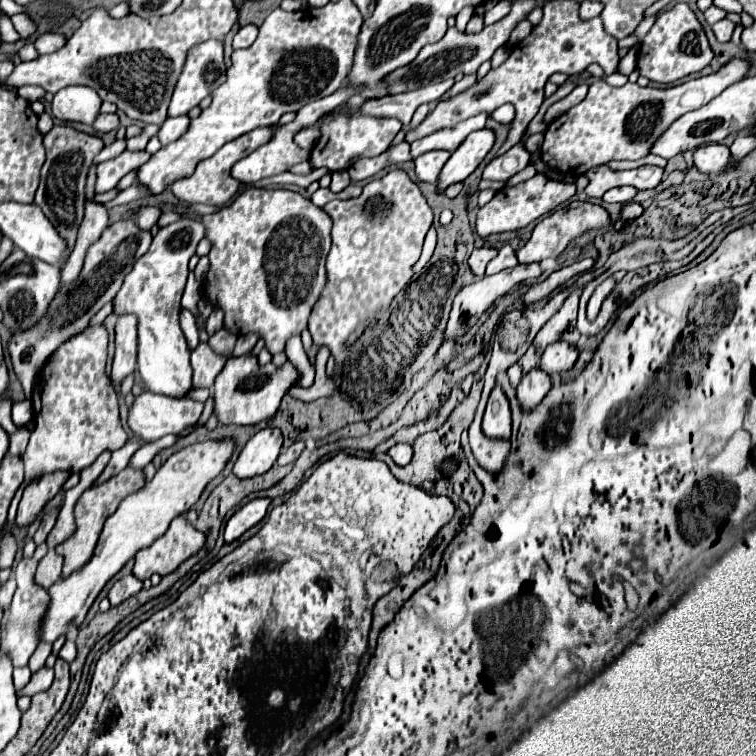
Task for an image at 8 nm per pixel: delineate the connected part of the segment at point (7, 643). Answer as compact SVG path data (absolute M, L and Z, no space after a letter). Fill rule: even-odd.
M17 582L17 590L11 606L7 608L7 630L1 642L1 648L11 656L13 666L27 666L31 654L41 640L41 620L49 608L49 592L35 582Z

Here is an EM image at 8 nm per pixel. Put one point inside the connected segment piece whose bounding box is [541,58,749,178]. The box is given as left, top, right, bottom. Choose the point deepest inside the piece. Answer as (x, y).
(611, 123)

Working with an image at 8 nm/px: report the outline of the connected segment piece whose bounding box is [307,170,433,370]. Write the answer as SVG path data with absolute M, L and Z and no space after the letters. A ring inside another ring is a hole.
M393 170L387 176L369 182L359 198L353 200L333 200L323 206L323 210L333 220L333 246L327 256L327 284L315 302L311 316L309 316L309 332L317 346L327 346L331 356L335 358L339 370L349 356L349 348L345 342L349 334L357 328L359 322L375 318L379 310L389 308L391 300L403 290L403 286L413 278L413 266L421 256L421 246L425 240L427 230L433 224L433 210L429 208L427 200L421 196L419 188L403 170ZM361 230L361 244L355 242L355 232Z

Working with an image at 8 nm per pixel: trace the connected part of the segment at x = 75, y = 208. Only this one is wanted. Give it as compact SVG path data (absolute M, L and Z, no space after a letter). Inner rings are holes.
M57 124L47 134L47 178L41 178L39 190L35 194L35 204L57 228L59 236L65 236L65 240L69 240L69 252L73 252L73 244L77 240L77 228L81 226L81 216L85 214L87 172L93 158L101 150L103 150L101 138L79 132L71 126Z

